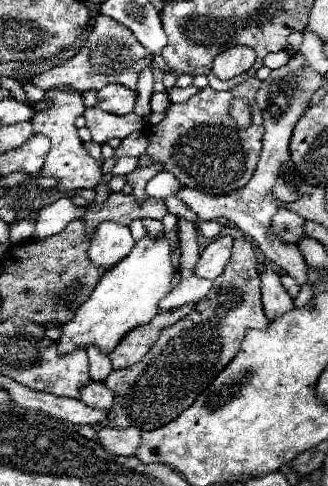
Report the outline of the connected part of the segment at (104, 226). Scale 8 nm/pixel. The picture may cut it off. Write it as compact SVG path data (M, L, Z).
M103 221L95 227L95 233L91 237L89 259L99 267L109 269L119 261L119 257L125 257L131 251L133 243L135 241L127 225Z

